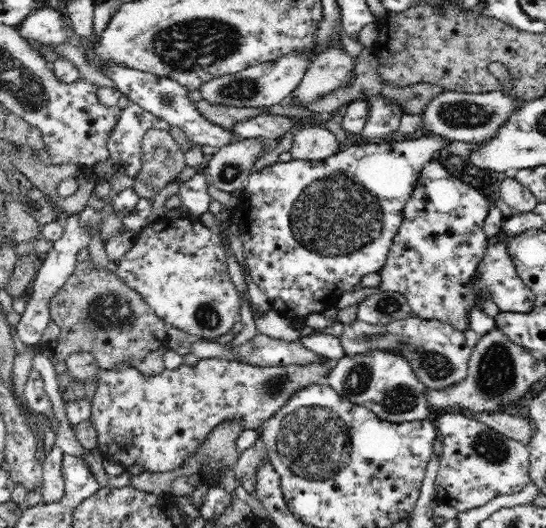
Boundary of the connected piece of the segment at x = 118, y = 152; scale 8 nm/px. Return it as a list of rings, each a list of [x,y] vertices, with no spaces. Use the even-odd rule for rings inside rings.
[[[130,101],[108,135],[107,147],[113,168],[135,178],[140,170],[141,145],[145,133],[151,129],[170,131],[170,127],[167,121]]]

